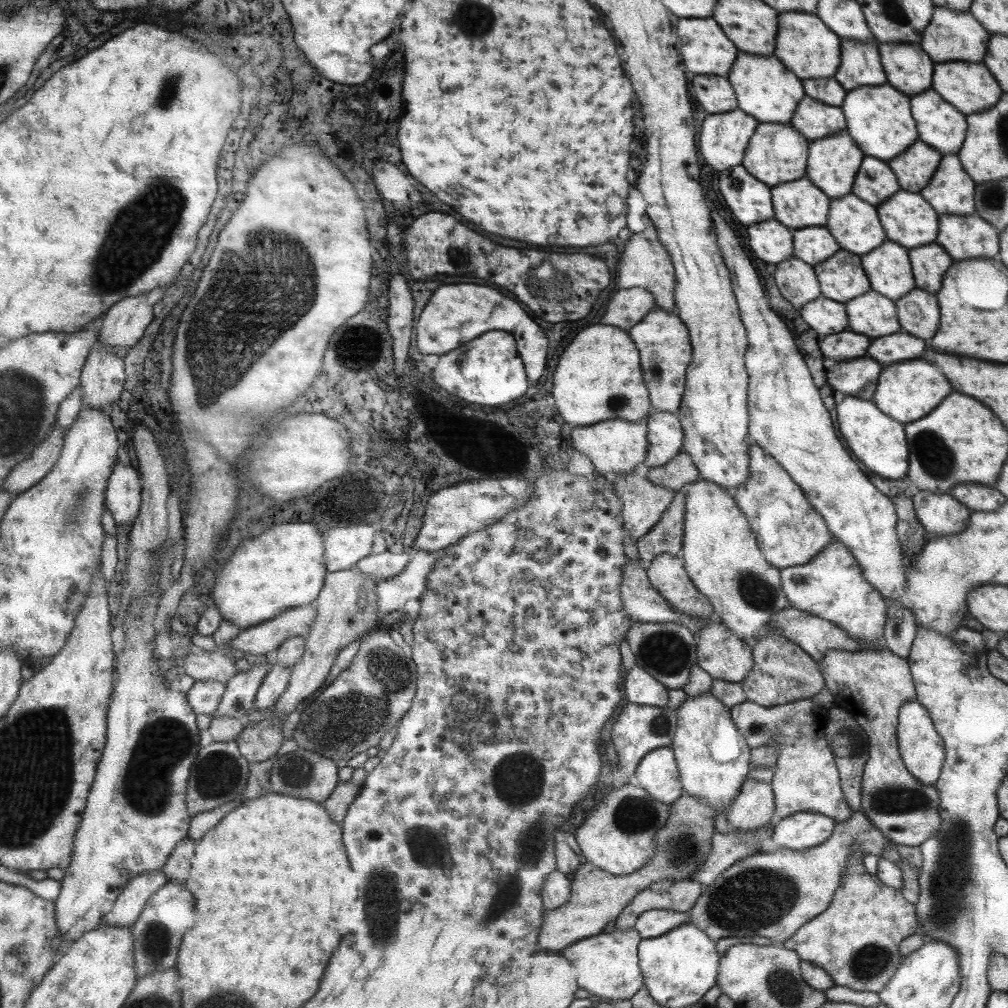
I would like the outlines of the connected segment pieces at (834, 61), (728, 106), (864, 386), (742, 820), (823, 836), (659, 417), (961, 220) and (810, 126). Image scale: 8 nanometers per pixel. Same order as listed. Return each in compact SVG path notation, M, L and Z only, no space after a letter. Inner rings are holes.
M784 12L780 14L780 34L777 35L776 58L798 78L833 78L841 66L841 38L826 27L820 16L810 12Z
M696 76L692 80L692 92L697 102L709 114L732 112L740 105L737 101L737 93L730 86L728 78Z
M870 358L838 362L828 370L828 384L842 394L856 398L870 398L872 401L877 390L880 370L882 370L880 364Z
M747 781L741 786L732 808L726 813L727 822L745 832L767 826L776 812L776 796L771 784Z
M816 811L793 813L776 823L771 838L781 848L793 851L812 849L829 840L836 824L829 815Z
M649 410L649 448L644 464L648 468L664 466L682 450L685 433L677 414Z
M942 216L942 234L938 234L938 244L946 246L950 255L968 262L978 256L992 258L998 254L998 234L988 220L980 216Z
M805 96L806 102L798 105L790 124L810 141L829 137L848 128L848 122L840 108L820 104L817 99Z

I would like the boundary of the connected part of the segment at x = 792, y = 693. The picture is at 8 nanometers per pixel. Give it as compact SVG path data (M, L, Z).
M767 631L752 643L753 670L742 682L747 700L760 706L785 705L812 699L825 688L821 665L797 643L790 642L780 631Z

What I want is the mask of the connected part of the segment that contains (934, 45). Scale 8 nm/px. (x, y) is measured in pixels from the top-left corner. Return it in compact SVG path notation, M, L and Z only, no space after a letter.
M936 6L933 13L933 19L930 22L925 35L922 38L922 50L934 62L950 62L950 60L966 60L966 62L984 62L989 49L989 39L992 35L981 26L971 12L954 12L949 7Z

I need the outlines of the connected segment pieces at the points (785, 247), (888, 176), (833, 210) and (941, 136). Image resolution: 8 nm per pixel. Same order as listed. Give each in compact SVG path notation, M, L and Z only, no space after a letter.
M776 218L750 225L748 232L748 244L752 252L770 264L778 264L794 257L793 232L788 227L776 220Z
M866 158L866 162L862 162L862 174L858 174L858 182L854 182L854 194L862 194L866 202L878 206L896 192L898 180L888 164L878 158Z
M854 194L834 200L834 206L830 206L830 230L834 230L834 238L842 248L852 254L868 254L886 240L876 208Z
M934 90L912 96L912 102L918 130L922 130L920 140L930 142L930 146L942 150L942 154L958 155L968 132L966 115L942 100Z

